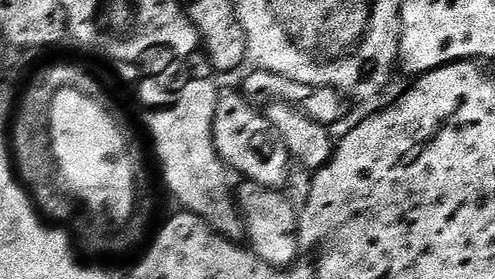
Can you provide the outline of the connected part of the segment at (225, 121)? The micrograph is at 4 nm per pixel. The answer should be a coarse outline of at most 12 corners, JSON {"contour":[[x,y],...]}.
{"contour":[[243,91],[217,95],[216,153],[233,173],[280,190],[290,165]]}

